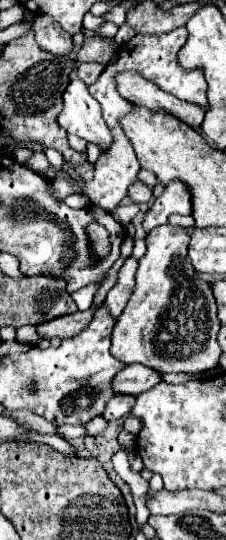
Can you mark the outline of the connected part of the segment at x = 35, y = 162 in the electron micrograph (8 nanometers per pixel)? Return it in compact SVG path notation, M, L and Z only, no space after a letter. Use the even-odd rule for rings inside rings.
M33 153L33 155L31 155L31 159L25 163L25 167L33 169L35 173L45 173L51 165L49 165L49 161L47 161L45 153Z

